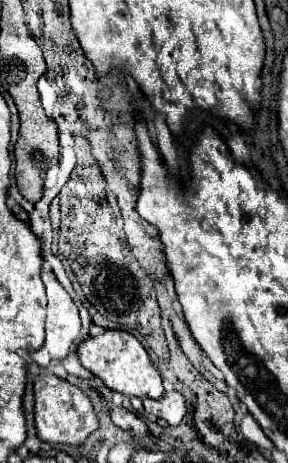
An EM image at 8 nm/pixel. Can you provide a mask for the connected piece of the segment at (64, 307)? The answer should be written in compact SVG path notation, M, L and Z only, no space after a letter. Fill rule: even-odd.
M42 271L42 281L48 295L48 317L46 317L46 341L42 349L32 353L32 359L40 367L48 367L52 359L64 359L72 341L80 333L80 315L78 307L66 289Z

